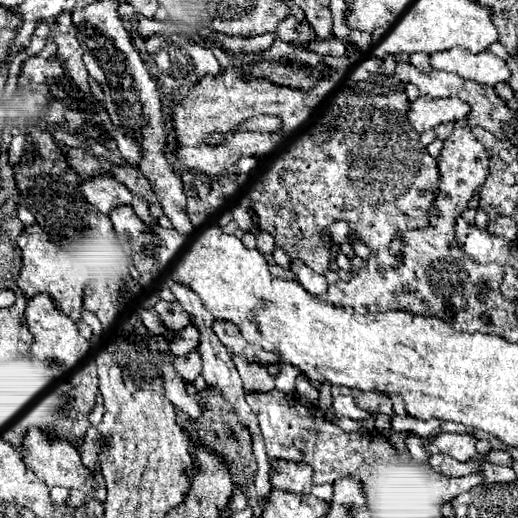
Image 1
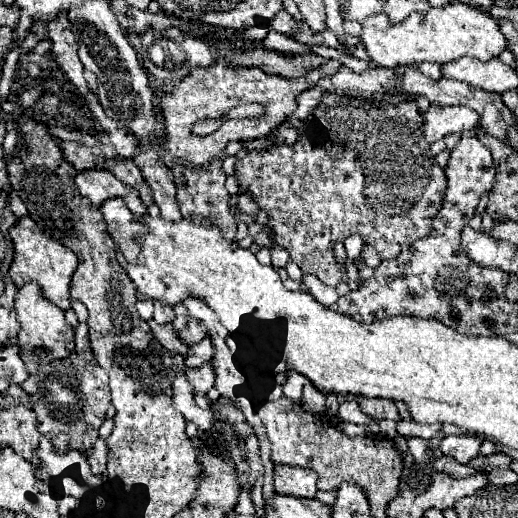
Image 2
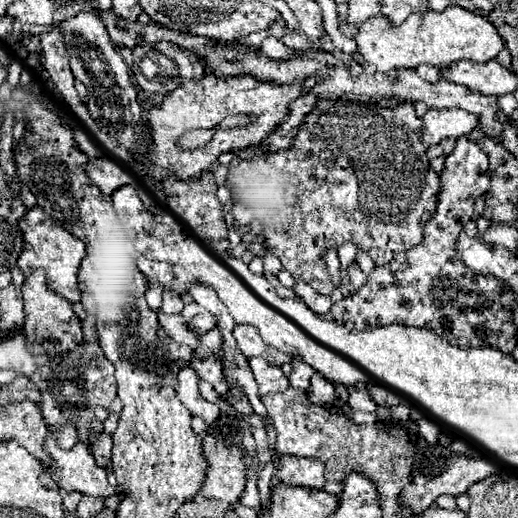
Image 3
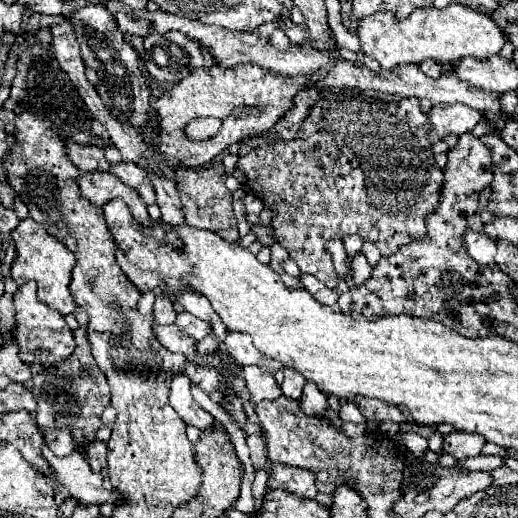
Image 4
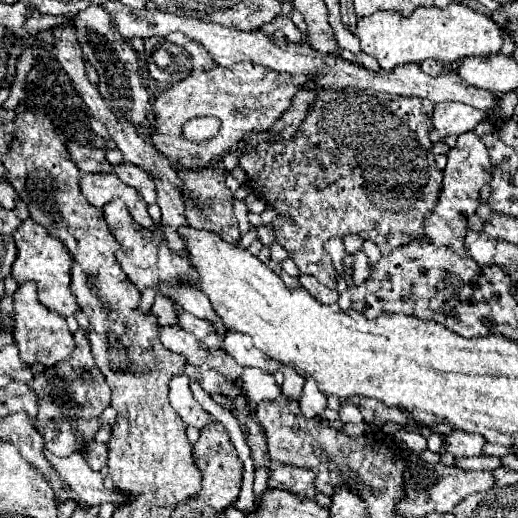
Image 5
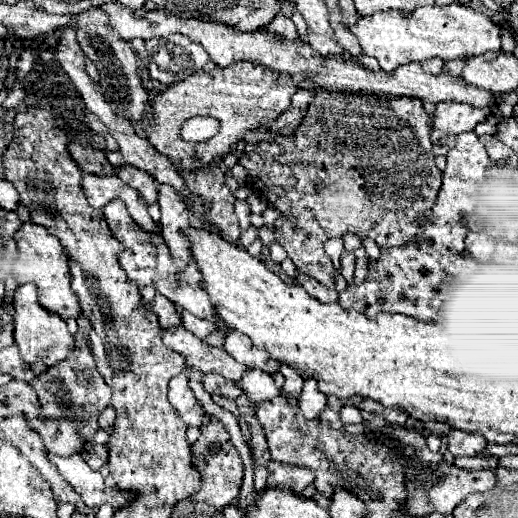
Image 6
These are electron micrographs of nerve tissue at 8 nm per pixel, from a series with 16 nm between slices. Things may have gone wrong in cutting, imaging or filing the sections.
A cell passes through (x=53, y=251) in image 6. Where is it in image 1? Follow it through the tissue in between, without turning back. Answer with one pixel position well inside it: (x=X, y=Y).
(x=46, y=268)

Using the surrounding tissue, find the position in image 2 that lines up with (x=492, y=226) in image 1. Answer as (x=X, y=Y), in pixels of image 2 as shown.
(x=497, y=232)

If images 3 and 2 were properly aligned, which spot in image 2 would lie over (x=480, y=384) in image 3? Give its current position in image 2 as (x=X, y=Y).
(x=490, y=371)

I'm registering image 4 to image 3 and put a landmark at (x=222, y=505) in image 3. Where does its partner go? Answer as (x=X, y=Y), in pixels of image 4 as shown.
(x=217, y=511)

